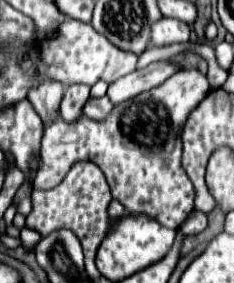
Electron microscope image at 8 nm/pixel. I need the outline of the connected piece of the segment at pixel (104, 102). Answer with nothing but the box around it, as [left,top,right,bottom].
[83,97,113,121]

